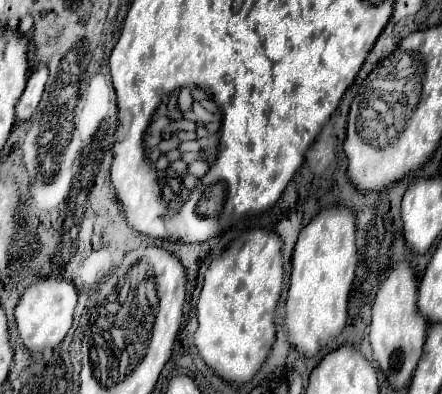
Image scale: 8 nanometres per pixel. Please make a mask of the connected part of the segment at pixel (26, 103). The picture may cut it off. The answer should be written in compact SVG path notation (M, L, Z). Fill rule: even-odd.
M39 67L29 75L27 87L25 87L25 91L17 103L17 121L19 123L29 121L29 117L37 109L41 95L43 95L43 89L45 89L45 83L47 83L47 73L49 73L47 67Z

